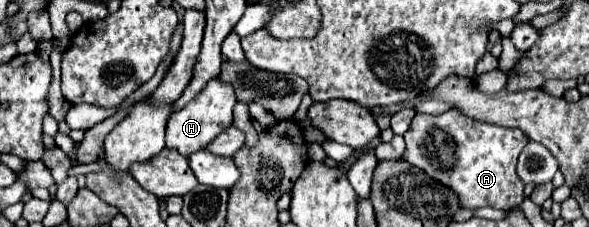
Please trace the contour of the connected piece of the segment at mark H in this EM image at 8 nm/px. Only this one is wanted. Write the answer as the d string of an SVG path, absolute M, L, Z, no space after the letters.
M212 78L194 100L190 100L184 108L170 114L168 126L166 126L166 146L176 148L180 154L190 156L192 152L202 150L212 138L216 138L222 130L226 130L232 124L232 108L236 104L234 88L220 78Z

